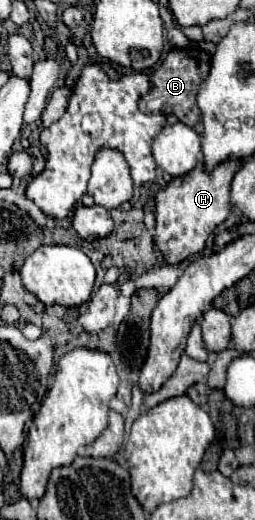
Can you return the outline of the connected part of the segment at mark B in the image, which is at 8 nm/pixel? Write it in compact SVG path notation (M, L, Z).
M202 47L172 49L162 61L162 65L154 73L148 75L152 89L146 95L142 95L142 99L138 101L138 109L142 113L164 113L164 115L172 113L182 123L194 127L200 121L200 107L196 105L196 91L202 79L206 79L210 71L210 63L212 63L212 57Z

